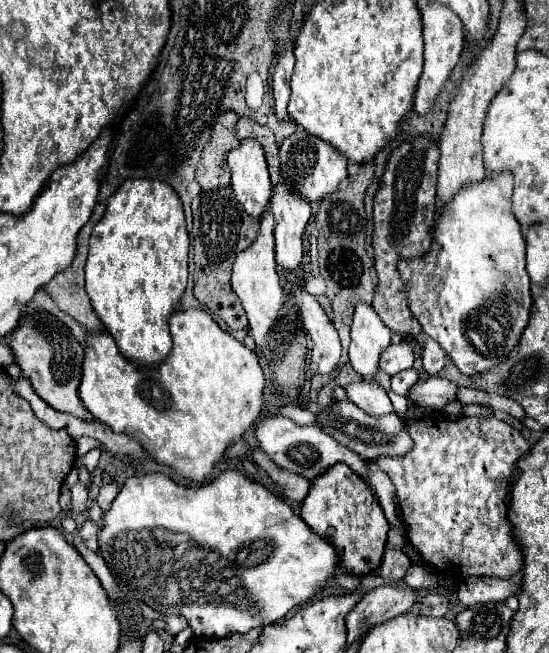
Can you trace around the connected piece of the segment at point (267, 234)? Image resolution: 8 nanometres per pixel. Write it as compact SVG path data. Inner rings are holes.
M270 208L268 212L264 212L264 216L260 216L260 230L256 240L244 252L236 254L236 260L232 266L232 290L238 294L248 314L248 326L250 326L252 338L256 340L258 346L266 348L268 344L266 336L270 334L278 318L278 310L284 304L284 288L280 282L280 274L276 270L276 258L274 258L274 220L272 220Z

